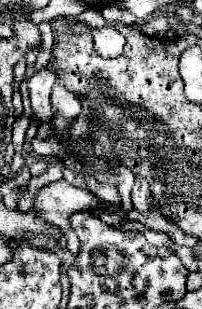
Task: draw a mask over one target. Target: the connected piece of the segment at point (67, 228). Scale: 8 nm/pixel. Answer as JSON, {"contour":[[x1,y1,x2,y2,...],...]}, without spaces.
{"contour":[[58,180,58,182,52,182,44,188,40,188,38,194,34,196,34,204,32,204,32,212,36,216,62,228,66,236,67,248,75,256,79,253,79,240,72,230,68,218,74,212,92,210,92,208,100,208,96,198,88,190,76,188,76,186,68,184,66,180]]}

